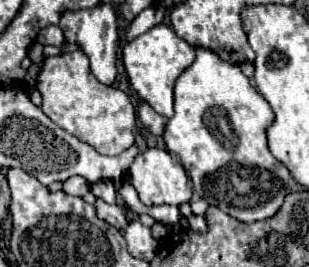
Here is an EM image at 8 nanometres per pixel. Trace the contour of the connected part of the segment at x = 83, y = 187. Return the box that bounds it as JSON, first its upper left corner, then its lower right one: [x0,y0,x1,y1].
[64,177,90,197]

